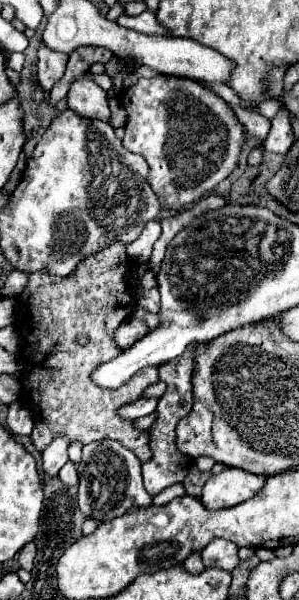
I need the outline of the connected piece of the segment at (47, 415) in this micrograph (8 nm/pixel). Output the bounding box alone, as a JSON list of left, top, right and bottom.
[19,241,159,463]

